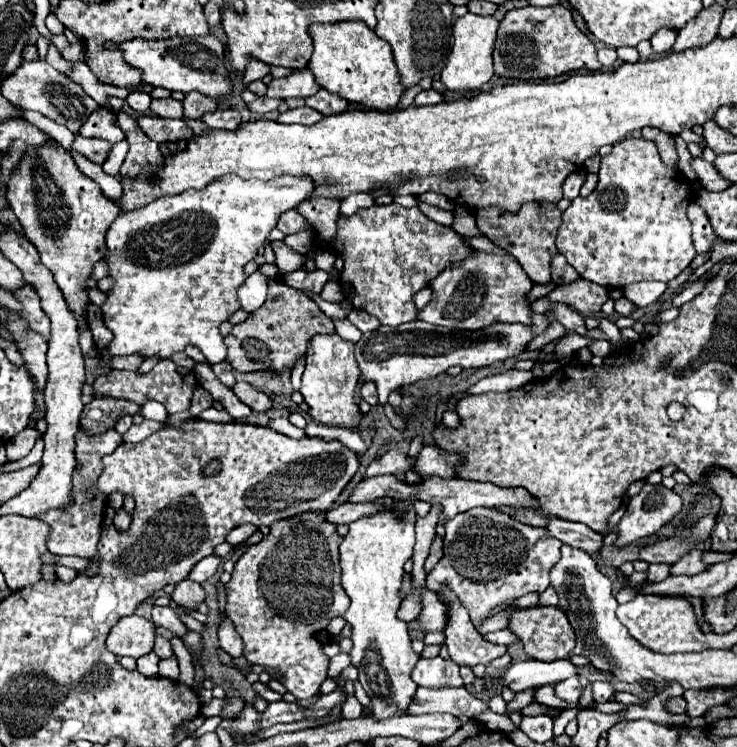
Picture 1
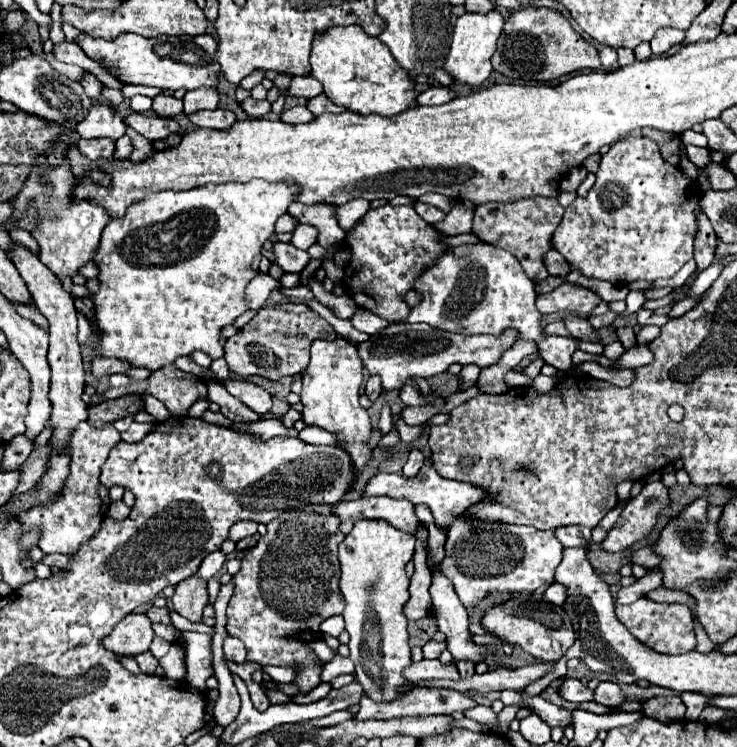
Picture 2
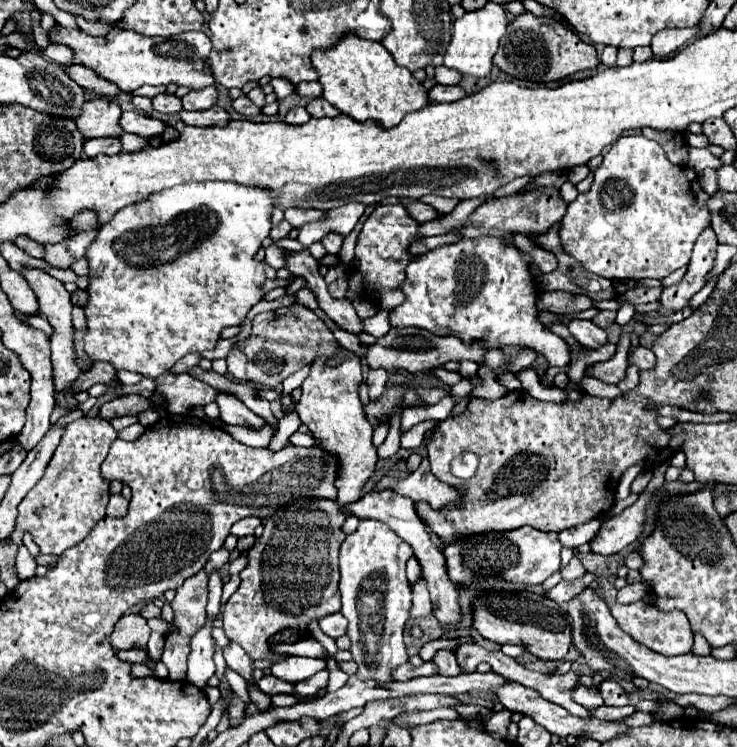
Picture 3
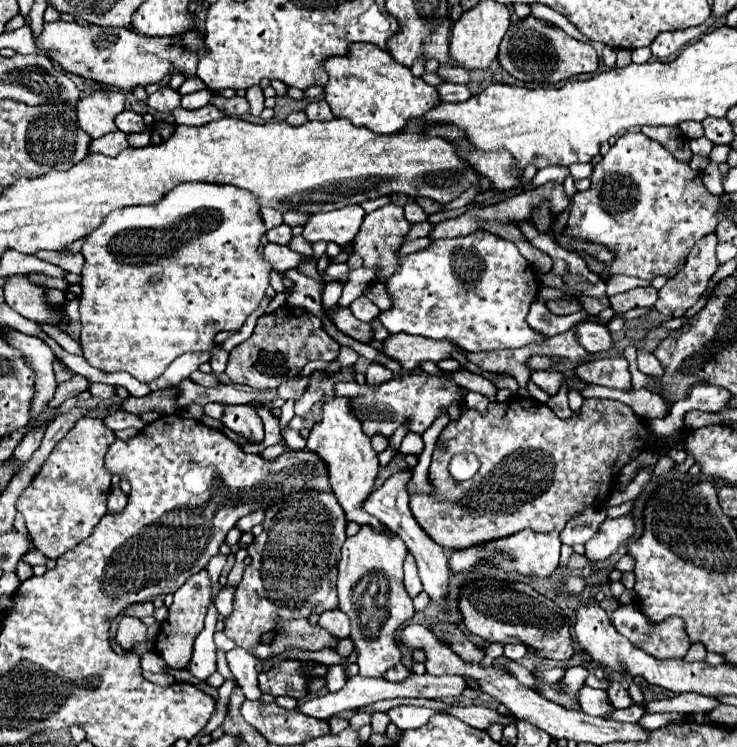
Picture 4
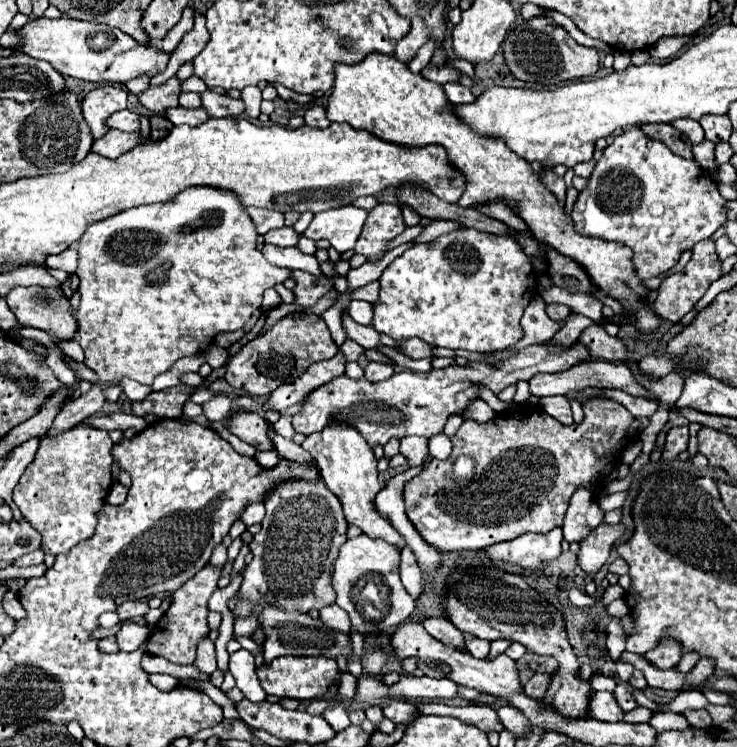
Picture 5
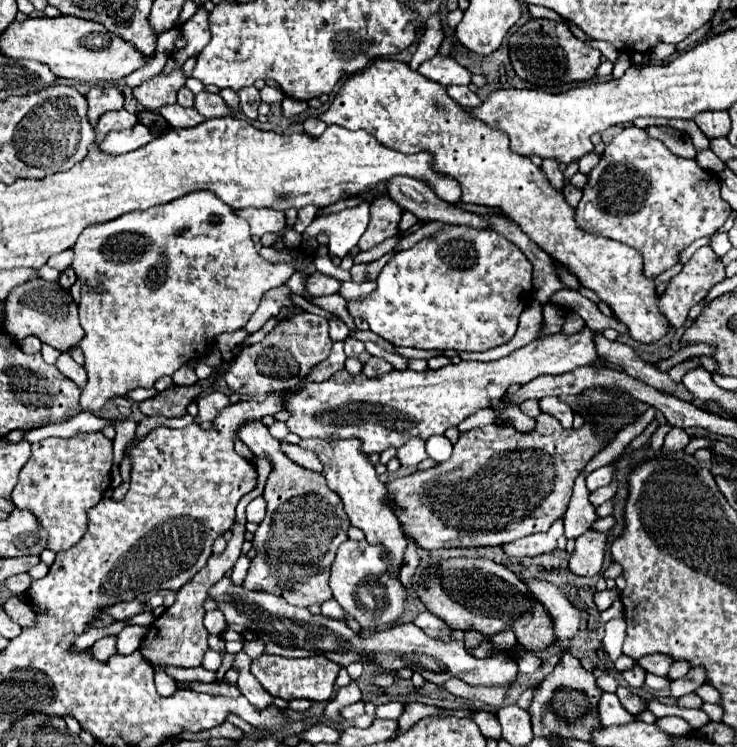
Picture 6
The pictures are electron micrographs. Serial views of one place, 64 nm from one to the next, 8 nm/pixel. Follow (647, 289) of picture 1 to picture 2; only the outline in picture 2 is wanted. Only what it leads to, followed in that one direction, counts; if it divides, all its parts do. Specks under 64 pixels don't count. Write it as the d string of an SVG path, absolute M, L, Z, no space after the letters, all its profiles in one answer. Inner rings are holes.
M690 259L672 278L654 281L654 288L671 287L676 289L682 286L696 269L694 259ZM634 290L634 292L630 292L630 294L626 296L626 310L620 314L620 318L628 318L630 314L638 312L638 310L642 308L644 302L646 302L646 298L644 298L642 290Z

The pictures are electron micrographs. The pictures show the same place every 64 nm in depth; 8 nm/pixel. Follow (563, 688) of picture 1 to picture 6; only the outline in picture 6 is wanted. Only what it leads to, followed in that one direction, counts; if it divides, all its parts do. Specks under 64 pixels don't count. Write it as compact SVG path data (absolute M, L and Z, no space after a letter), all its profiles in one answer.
M604 692L598 704L598 714L600 714L600 722L602 726L620 726L620 724L630 724L636 718L624 710L624 706L620 704L616 694L608 694Z

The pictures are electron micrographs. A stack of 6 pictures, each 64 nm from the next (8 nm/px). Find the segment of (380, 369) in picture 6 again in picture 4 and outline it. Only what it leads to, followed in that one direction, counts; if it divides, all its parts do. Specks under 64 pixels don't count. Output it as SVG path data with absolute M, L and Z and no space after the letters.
M372 362L372 364L368 366L368 370L366 370L366 382L368 382L370 386L380 386L380 384L388 382L392 376L394 376L392 370L388 370L386 366L376 364L376 362Z

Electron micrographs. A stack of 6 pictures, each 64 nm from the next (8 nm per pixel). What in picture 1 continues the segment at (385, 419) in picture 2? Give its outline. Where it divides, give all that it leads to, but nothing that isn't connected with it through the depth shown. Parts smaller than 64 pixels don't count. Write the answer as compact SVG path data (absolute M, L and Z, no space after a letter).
M536 314L532 316L534 326L524 326L524 324L492 324L484 330L476 330L476 332L452 332L450 328L440 328L422 320L412 320L406 324L400 324L396 328L392 326L380 326L374 332L366 332L362 336L362 340L356 344L356 360L362 372L362 380L374 380L376 388L378 388L378 402L382 407L388 400L388 394L404 388L408 384L414 384L418 380L426 380L426 378L434 378L442 372L446 372L450 366L462 366L462 368L484 368L490 366L494 362L506 360L510 356L518 356L520 352L524 352L528 340L532 340L534 336L538 336L540 332L546 330L548 326L548 318L544 314Z

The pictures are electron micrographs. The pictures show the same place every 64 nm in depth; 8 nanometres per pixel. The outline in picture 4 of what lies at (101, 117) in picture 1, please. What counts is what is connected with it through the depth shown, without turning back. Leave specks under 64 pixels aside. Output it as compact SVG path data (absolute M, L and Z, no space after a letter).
M118 88L94 90L78 102L78 124L90 138L116 130L114 118L126 108L126 96Z

